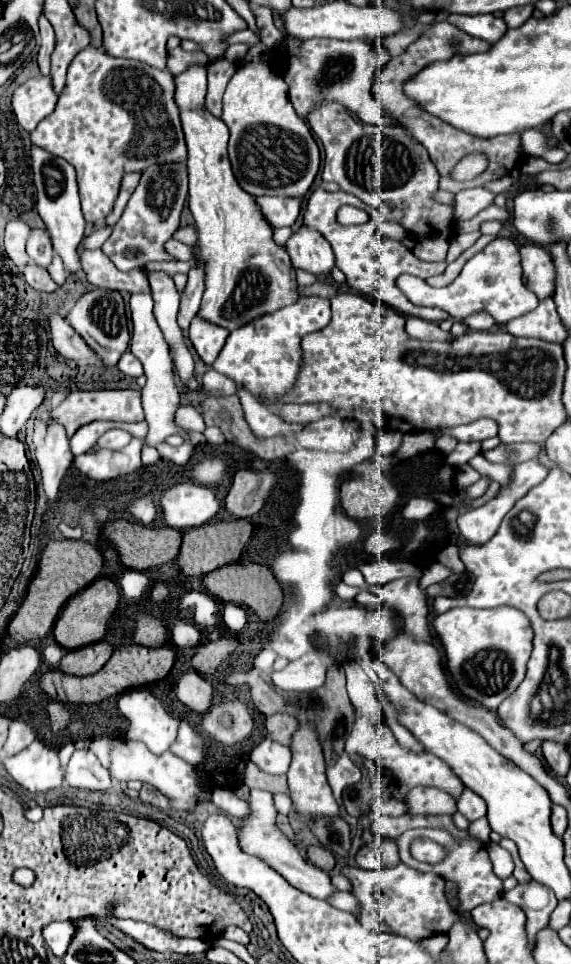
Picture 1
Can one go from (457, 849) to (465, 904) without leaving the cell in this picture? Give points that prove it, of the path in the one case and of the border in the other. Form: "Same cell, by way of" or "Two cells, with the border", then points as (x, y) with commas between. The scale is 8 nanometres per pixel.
Same cell, by way of (466, 876)

